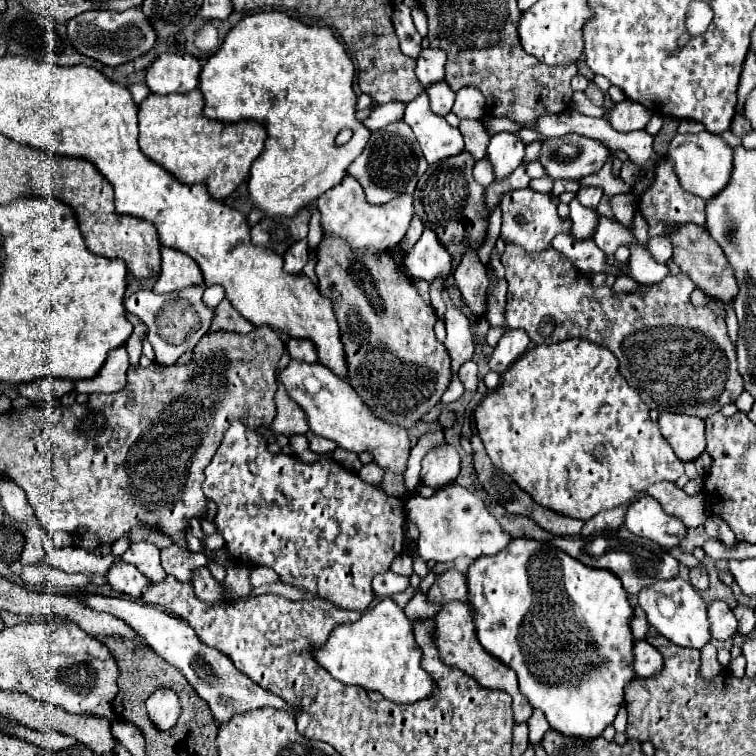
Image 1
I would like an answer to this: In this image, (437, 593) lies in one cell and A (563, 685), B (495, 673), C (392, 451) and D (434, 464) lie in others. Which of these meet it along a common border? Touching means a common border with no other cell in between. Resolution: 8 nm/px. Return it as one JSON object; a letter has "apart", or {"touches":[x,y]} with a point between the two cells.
{"A":{"touches":[467,588]},"B":{"touches":[455,600]},"C":"apart","D":"apart"}

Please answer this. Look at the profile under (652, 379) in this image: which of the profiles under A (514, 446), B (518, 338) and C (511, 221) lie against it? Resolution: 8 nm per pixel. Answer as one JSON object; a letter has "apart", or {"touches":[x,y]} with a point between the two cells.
{"A":{"touches":[612,354]},"B":{"touches":[523,331]},"C":{"touches":[526,251]}}

